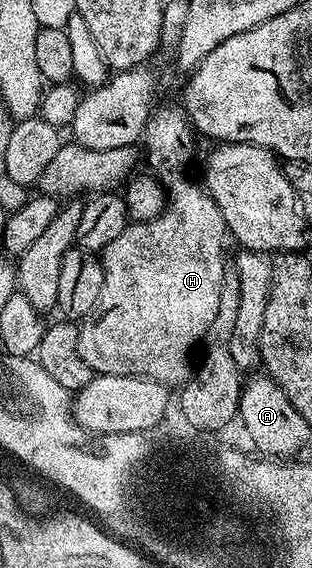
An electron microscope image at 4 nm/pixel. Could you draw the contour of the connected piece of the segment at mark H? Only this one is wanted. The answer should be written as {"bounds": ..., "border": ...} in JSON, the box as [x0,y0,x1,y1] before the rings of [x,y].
{"bounds":[79,105,228,388],"border":[[[182,105],[163,106],[152,113],[151,119],[147,122],[145,131],[145,143],[147,142],[147,162],[150,173],[158,178],[163,189],[167,191],[167,207],[163,209],[162,214],[158,214],[153,220],[148,222],[136,222],[128,224],[125,232],[121,232],[121,236],[117,236],[117,240],[113,240],[101,252],[101,261],[103,264],[103,287],[101,288],[101,296],[99,302],[91,309],[91,313],[82,319],[79,326],[79,355],[81,360],[85,360],[85,364],[89,364],[89,368],[95,374],[134,374],[137,378],[151,378],[155,382],[162,382],[168,388],[182,387],[193,374],[193,355],[196,353],[197,347],[203,340],[209,324],[216,315],[217,304],[220,303],[220,293],[222,284],[222,272],[225,263],[223,257],[223,238],[228,237],[227,225],[221,216],[221,212],[217,208],[217,204],[213,204],[213,200],[203,189],[198,181],[190,182],[183,173],[187,170],[187,165],[191,162],[191,141],[197,138],[196,131],[190,122],[187,121],[187,114],[183,111]]]}

